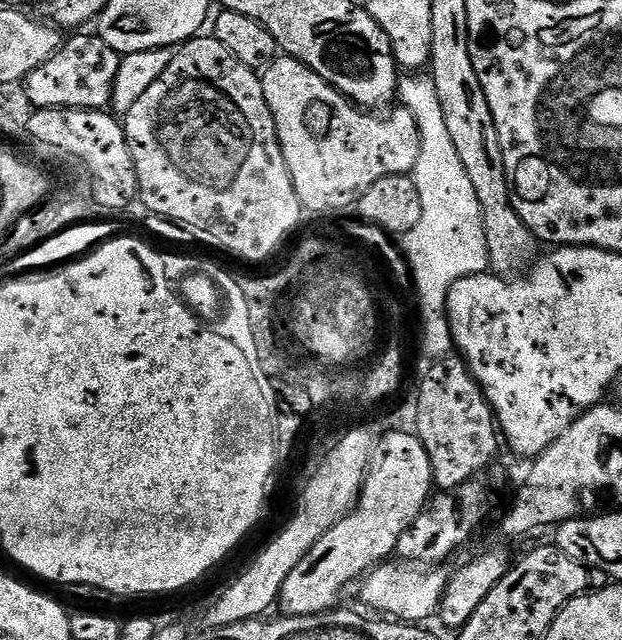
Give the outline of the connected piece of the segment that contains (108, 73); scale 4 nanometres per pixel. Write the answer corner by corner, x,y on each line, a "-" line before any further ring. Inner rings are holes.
85,34
68,36
71,38
68,41
66,38
52,57
45,59
41,67
37,67
27,76
27,97
36,110
103,109
110,104
120,54
113,51
98,34

